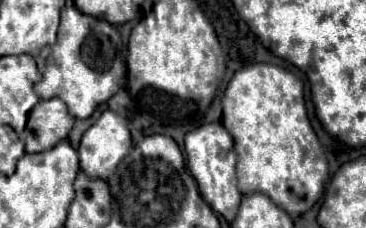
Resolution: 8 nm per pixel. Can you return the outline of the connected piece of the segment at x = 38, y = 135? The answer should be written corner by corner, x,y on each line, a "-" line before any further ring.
54,97
40,101
28,117
24,129
26,153
40,153
52,149
58,141
64,141
74,125
74,117
68,113
66,103

